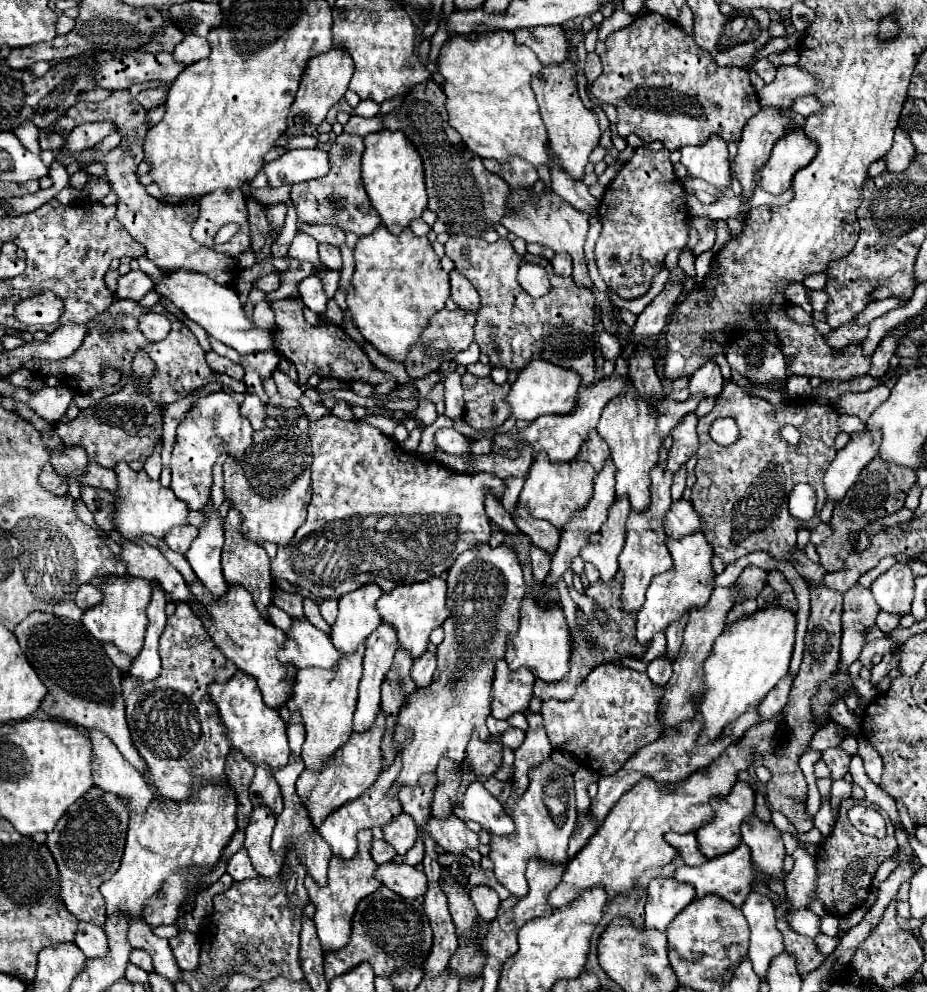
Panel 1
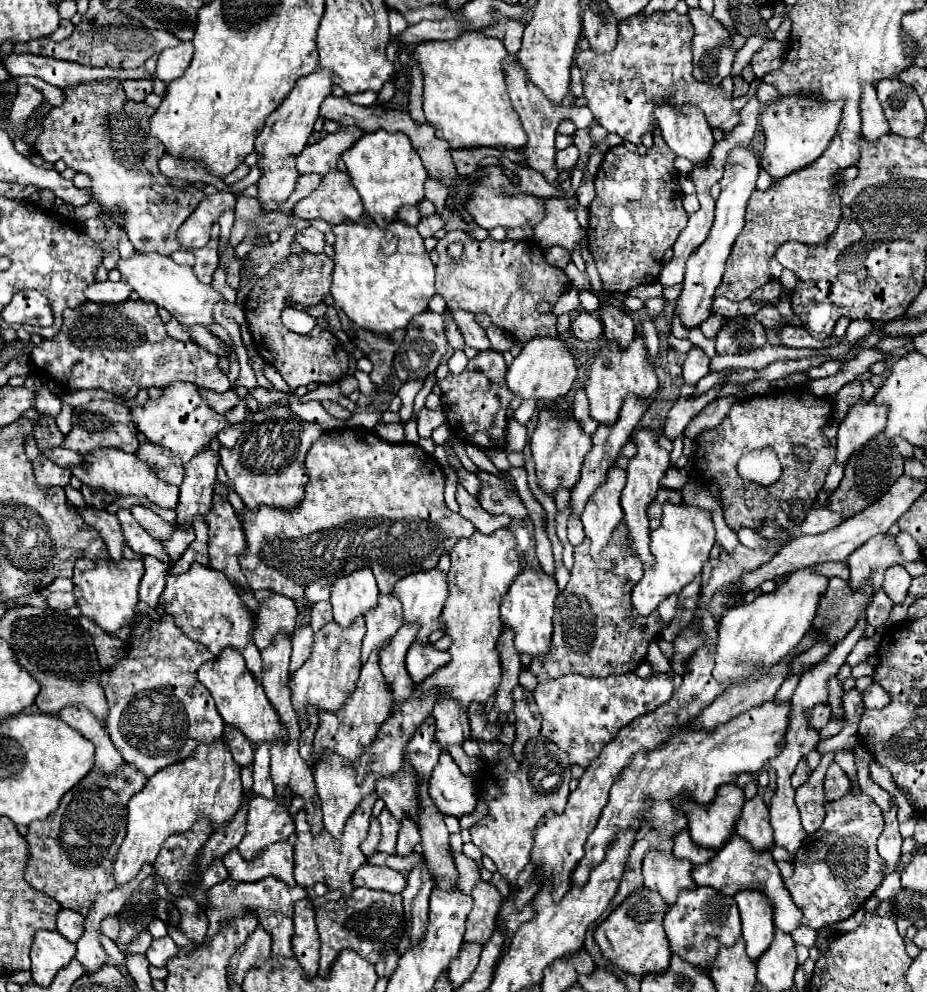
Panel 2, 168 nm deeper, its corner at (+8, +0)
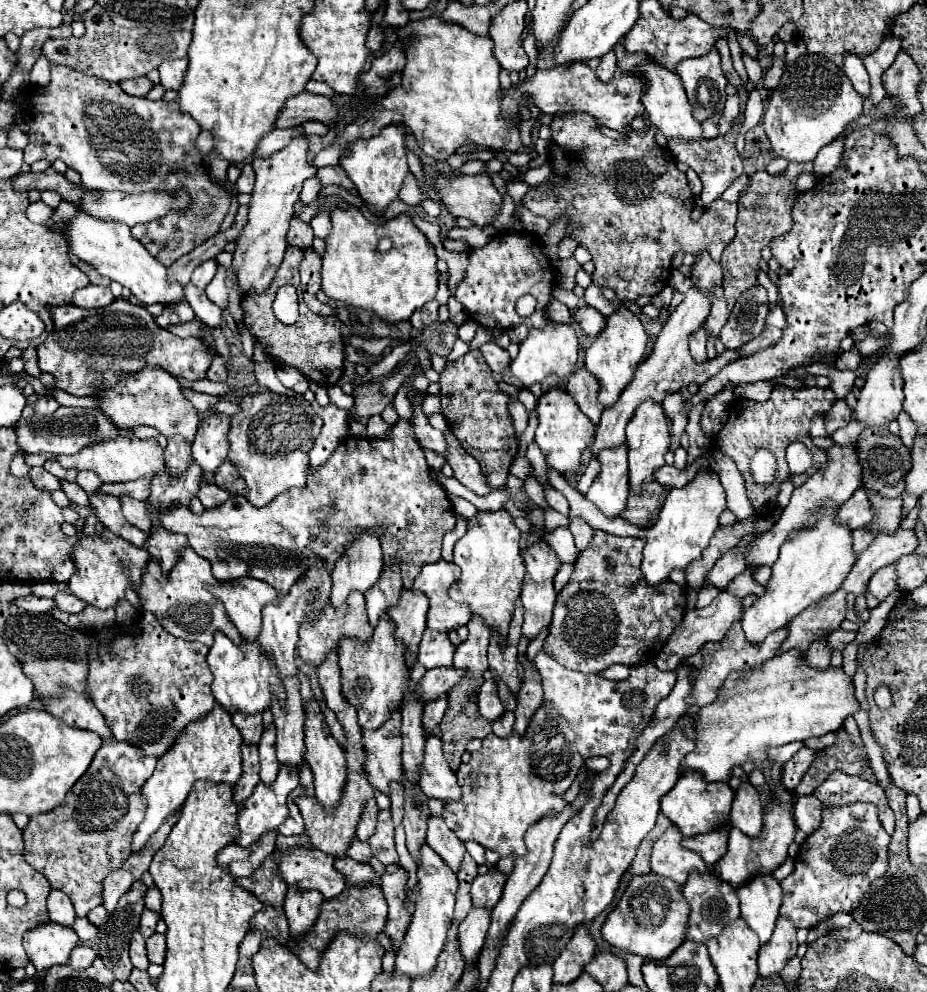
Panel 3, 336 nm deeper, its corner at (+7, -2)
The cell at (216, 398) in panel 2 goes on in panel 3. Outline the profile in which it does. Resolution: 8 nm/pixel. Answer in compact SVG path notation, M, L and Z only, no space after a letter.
M182 390L182 394L192 402L192 406L196 406L196 410L198 412L206 412L206 410L210 410L216 402L218 402L218 398L216 396L208 396L208 394L200 394L200 392L194 392L194 390Z

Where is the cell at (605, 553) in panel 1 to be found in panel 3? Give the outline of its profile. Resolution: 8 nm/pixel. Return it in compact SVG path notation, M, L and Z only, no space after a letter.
M616 446L616 448L606 448L594 454L594 458L600 462L600 472L594 478L586 498L594 502L600 512L608 518L616 518L626 508L626 498L628 498L628 446Z

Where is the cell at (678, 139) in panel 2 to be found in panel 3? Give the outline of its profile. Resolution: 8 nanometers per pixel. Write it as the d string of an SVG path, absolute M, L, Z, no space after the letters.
M620 40L614 48L614 54L618 58L618 68L624 70L626 74L640 74L640 78L644 78L646 90L644 90L644 108L650 114L650 122L666 136L666 138L690 138L690 140L698 140L702 138L702 126L696 122L696 118L692 116L692 104L688 102L686 94L684 94L684 86L680 82L680 78L666 70L664 66L652 62L652 58L648 58L648 54L630 54L624 50L624 40Z

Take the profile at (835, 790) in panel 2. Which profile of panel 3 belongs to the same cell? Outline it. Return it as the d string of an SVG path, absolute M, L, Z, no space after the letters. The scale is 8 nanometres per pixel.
M836 770L826 778L826 782L822 782L816 788L814 796L826 808L848 806L848 804L854 804L854 802L872 802L878 808L878 816L880 816L884 830L888 834L894 832L894 812L890 810L886 796L884 796L884 790L878 784L872 784L864 778L848 776L840 770Z

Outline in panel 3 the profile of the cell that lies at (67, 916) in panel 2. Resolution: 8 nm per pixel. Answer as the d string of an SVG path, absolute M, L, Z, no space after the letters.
M50 890L50 896L48 896L48 914L50 914L52 922L64 924L64 926L72 926L74 918L76 918L72 902L60 890Z

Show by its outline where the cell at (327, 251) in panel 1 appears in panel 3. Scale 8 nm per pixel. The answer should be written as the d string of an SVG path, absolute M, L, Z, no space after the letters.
M292 218L290 230L288 230L288 234L286 234L286 240L288 240L290 244L294 244L294 246L298 246L298 248L304 250L306 246L312 244L314 232L312 232L310 224L306 224L306 222L298 220L298 218Z

